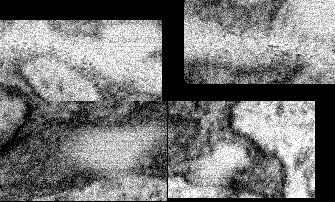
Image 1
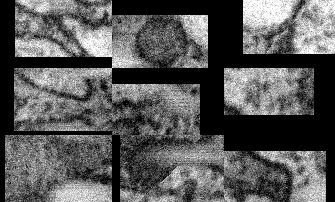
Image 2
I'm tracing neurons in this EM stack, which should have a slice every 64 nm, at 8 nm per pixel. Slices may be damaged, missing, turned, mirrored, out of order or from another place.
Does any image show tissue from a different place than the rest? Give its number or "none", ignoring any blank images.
none

